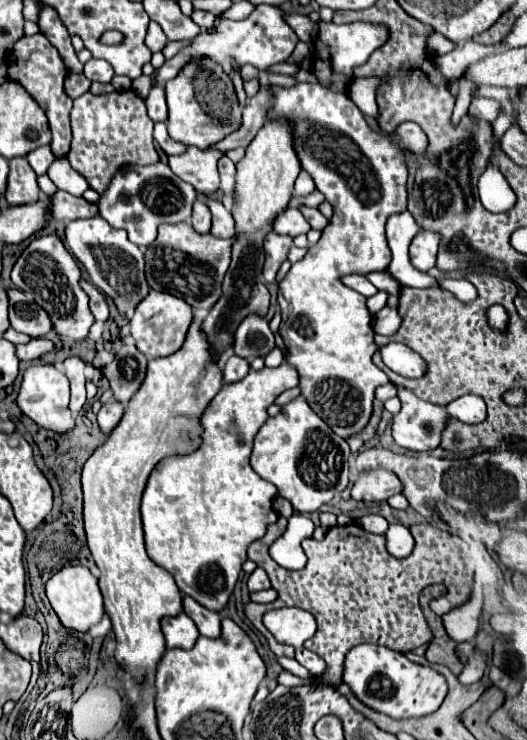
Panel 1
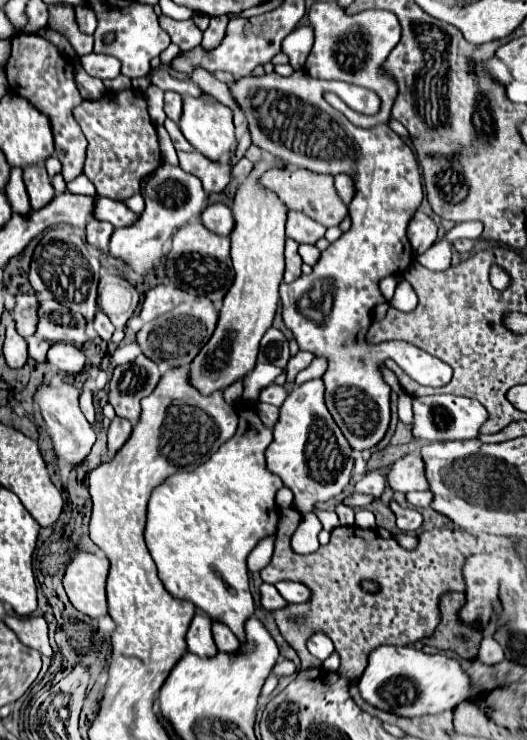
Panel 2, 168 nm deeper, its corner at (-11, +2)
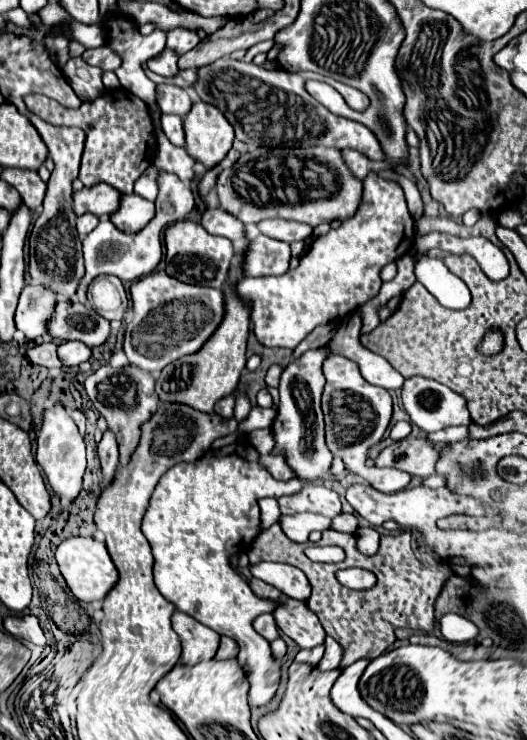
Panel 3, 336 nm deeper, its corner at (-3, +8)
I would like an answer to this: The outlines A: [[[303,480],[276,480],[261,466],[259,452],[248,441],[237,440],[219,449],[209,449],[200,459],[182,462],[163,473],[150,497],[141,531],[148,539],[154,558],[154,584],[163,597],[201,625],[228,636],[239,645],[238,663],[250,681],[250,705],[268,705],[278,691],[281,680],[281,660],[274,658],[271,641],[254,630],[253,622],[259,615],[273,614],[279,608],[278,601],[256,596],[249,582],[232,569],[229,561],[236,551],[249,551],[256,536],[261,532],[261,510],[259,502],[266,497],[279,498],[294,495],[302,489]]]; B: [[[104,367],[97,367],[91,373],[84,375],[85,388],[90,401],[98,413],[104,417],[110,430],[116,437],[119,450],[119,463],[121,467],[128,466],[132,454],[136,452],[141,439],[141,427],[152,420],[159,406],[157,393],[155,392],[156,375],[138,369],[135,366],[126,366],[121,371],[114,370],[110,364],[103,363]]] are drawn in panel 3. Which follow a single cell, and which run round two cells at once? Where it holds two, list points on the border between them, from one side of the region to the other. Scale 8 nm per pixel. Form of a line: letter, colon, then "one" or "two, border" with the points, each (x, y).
A: one
B: one

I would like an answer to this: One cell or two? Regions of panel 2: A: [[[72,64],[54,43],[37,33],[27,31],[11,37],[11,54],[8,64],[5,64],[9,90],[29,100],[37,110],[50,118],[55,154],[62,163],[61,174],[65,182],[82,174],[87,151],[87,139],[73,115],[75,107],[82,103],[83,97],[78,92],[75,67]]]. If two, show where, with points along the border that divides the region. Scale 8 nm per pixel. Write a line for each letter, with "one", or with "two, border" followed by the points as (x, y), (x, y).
A: one

